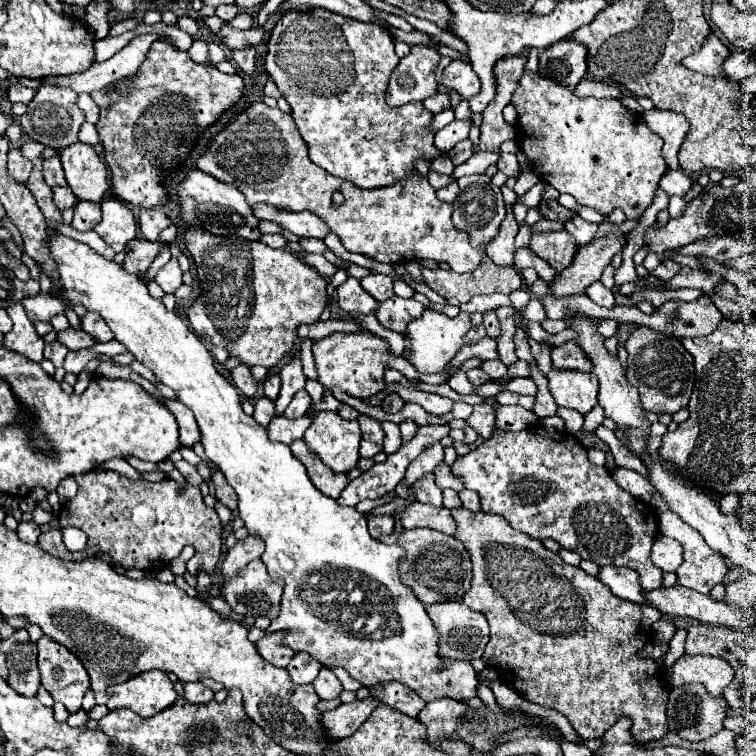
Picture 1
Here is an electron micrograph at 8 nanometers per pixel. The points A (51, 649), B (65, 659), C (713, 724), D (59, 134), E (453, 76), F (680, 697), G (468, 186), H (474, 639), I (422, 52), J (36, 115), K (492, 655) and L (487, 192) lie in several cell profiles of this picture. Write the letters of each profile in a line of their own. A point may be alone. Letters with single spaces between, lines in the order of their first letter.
A B
C F
D J
E
G L
H
I
K

